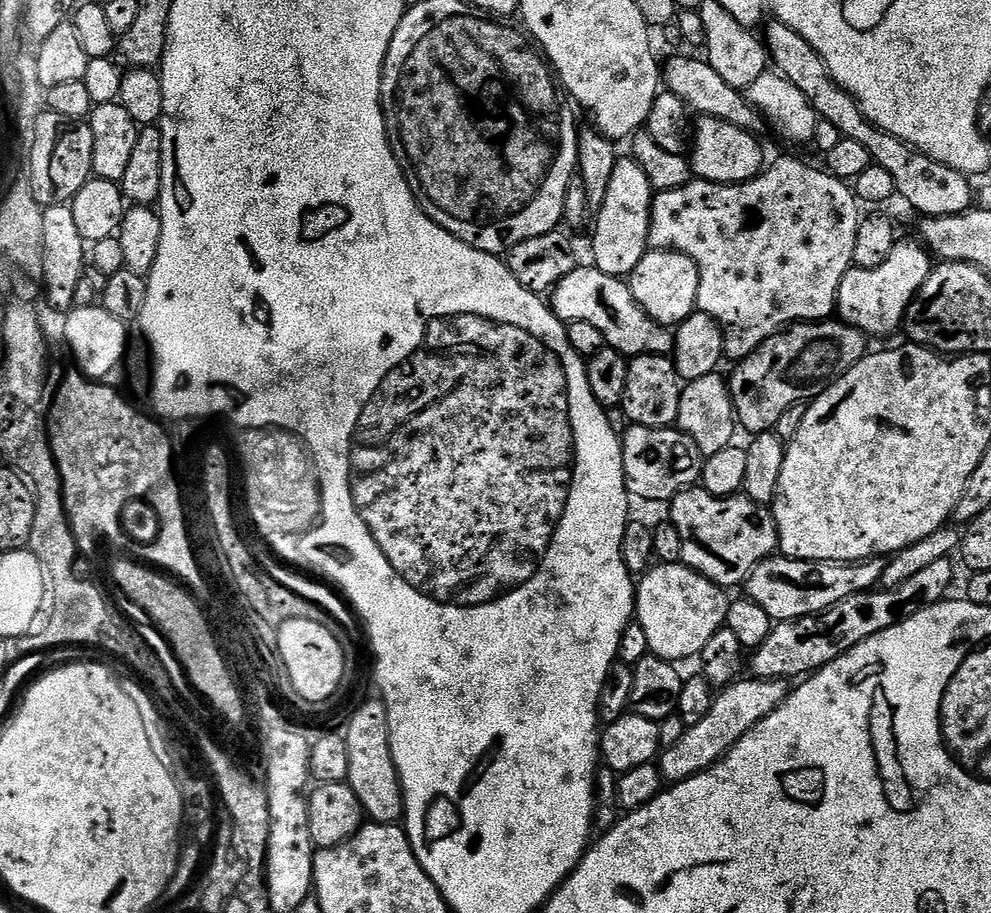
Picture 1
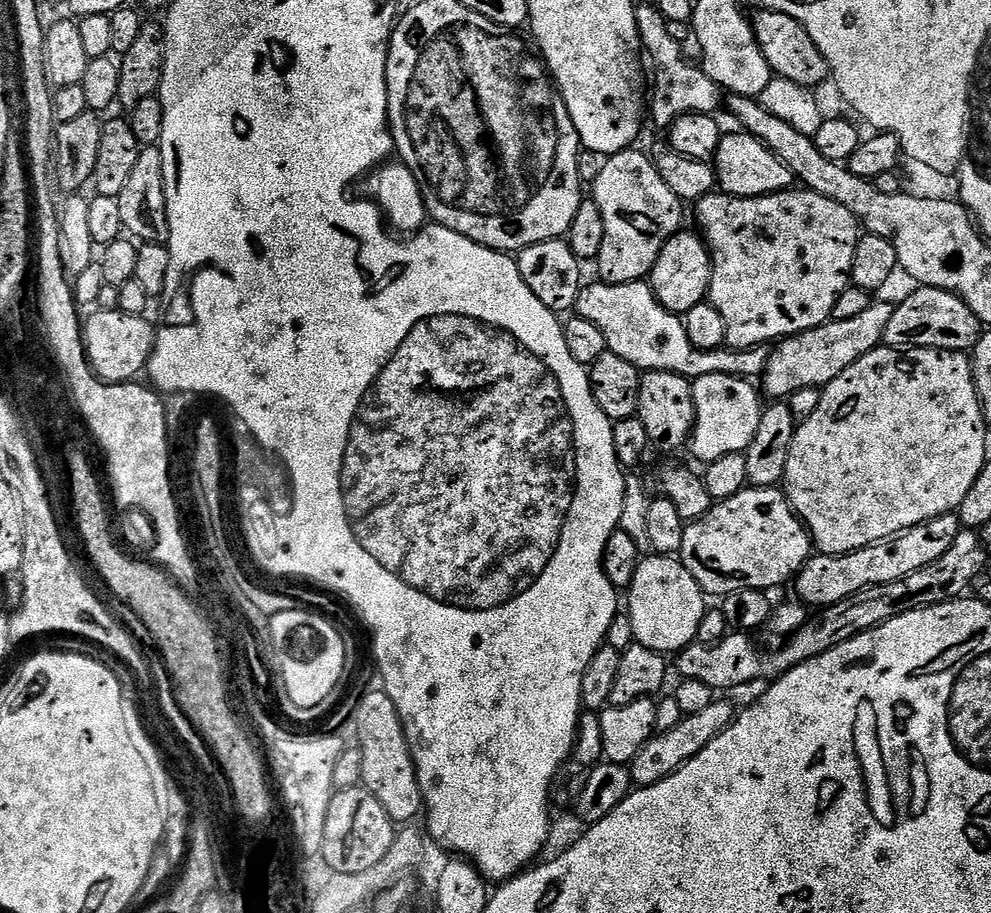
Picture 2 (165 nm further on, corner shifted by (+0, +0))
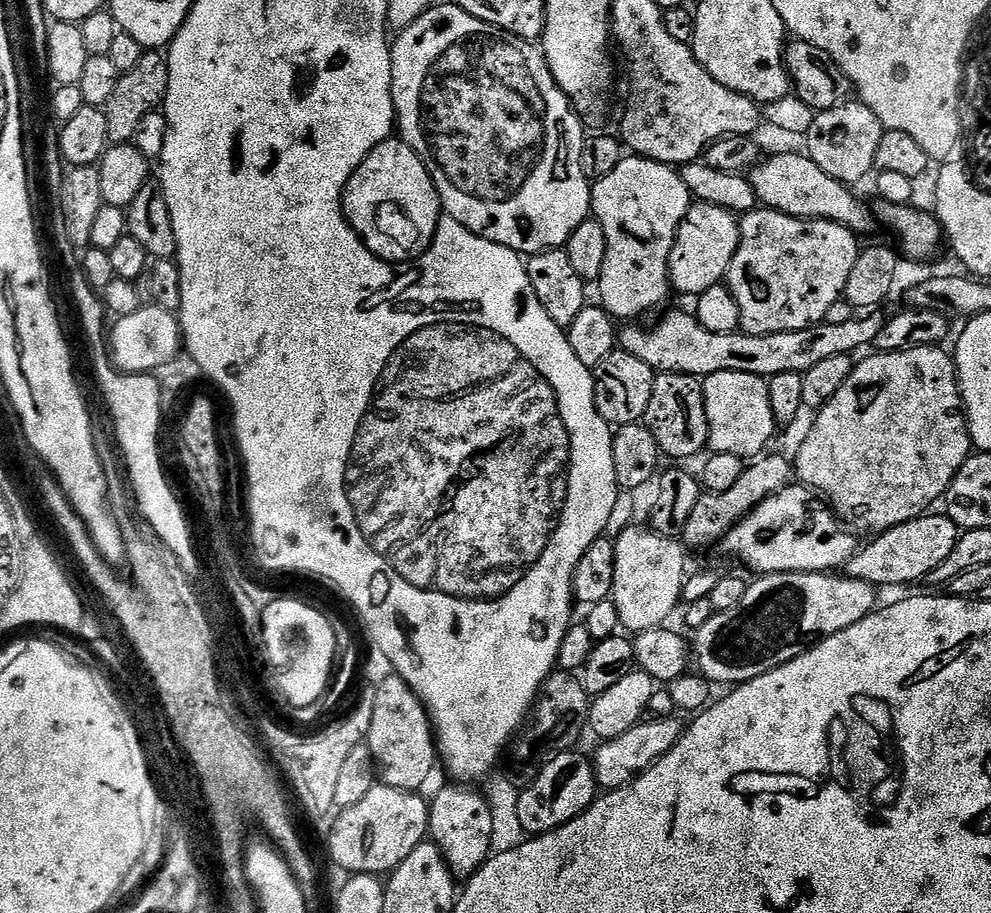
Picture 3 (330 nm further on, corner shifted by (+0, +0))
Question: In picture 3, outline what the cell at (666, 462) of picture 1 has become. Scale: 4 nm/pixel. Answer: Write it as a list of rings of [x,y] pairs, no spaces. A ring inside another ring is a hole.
[[[784,454],[765,455],[744,469],[738,483],[725,492],[704,492],[698,498],[698,506],[690,513],[682,533],[682,540],[689,549],[708,548],[711,544],[719,545],[724,535],[735,526],[743,516],[749,516],[768,496],[787,488],[794,476],[794,468],[789,457]],[[768,456],[768,457],[767,457]],[[765,459],[765,460],[764,460]],[[757,463],[757,464],[756,464]],[[692,547],[692,548],[691,548]]]

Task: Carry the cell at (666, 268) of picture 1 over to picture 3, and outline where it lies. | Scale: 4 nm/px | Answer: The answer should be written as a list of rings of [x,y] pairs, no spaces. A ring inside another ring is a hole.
[[[699,202],[688,209],[668,259],[668,283],[684,296],[695,298],[721,283],[740,245],[740,222],[725,208]]]

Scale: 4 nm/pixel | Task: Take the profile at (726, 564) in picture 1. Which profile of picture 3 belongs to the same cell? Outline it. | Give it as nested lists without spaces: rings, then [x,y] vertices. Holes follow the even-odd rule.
[[[792,482],[776,495],[766,497],[749,516],[743,516],[724,535],[722,548],[725,548],[734,559],[741,560],[750,571],[756,572],[752,574],[769,576],[775,572],[831,573],[833,570],[843,569],[850,562],[850,558],[854,558],[858,550],[855,538],[857,539],[851,531],[842,527],[836,513],[813,489],[799,482]]]

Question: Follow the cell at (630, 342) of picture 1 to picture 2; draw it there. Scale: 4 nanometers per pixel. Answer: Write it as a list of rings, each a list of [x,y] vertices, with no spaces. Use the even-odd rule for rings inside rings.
[[[647,279],[631,280],[625,284],[585,283],[576,299],[575,315],[594,322],[606,338],[609,352],[626,358],[644,372],[673,372],[695,378],[706,374],[730,374],[756,378],[763,373],[770,355],[767,347],[751,350],[733,350],[727,346],[714,350],[698,350],[686,334],[683,319],[666,310],[656,301],[656,295]]]

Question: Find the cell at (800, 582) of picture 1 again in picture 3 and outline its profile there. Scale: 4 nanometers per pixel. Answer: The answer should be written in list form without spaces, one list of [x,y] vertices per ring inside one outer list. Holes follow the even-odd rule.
[[[925,514],[910,522],[902,522],[890,530],[871,537],[872,544],[861,547],[846,565],[847,575],[855,580],[865,580],[867,584],[912,584],[915,580],[931,577],[932,572],[950,554],[962,535],[962,529],[946,514],[932,516]]]

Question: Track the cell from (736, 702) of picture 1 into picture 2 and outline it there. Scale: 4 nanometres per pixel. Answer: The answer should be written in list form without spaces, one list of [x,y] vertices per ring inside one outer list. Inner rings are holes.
[[[716,698],[710,706],[706,706],[706,710],[693,716],[685,716],[678,722],[678,726],[674,726],[674,730],[653,735],[652,739],[646,742],[646,746],[642,746],[642,750],[638,750],[638,754],[632,759],[630,771],[633,785],[636,788],[649,788],[662,782],[667,776],[678,771],[683,764],[690,762],[690,758],[698,755],[707,744],[714,742],[714,738],[718,738],[722,730],[732,725],[733,719],[734,711],[732,712],[731,706],[724,701],[724,698]]]

